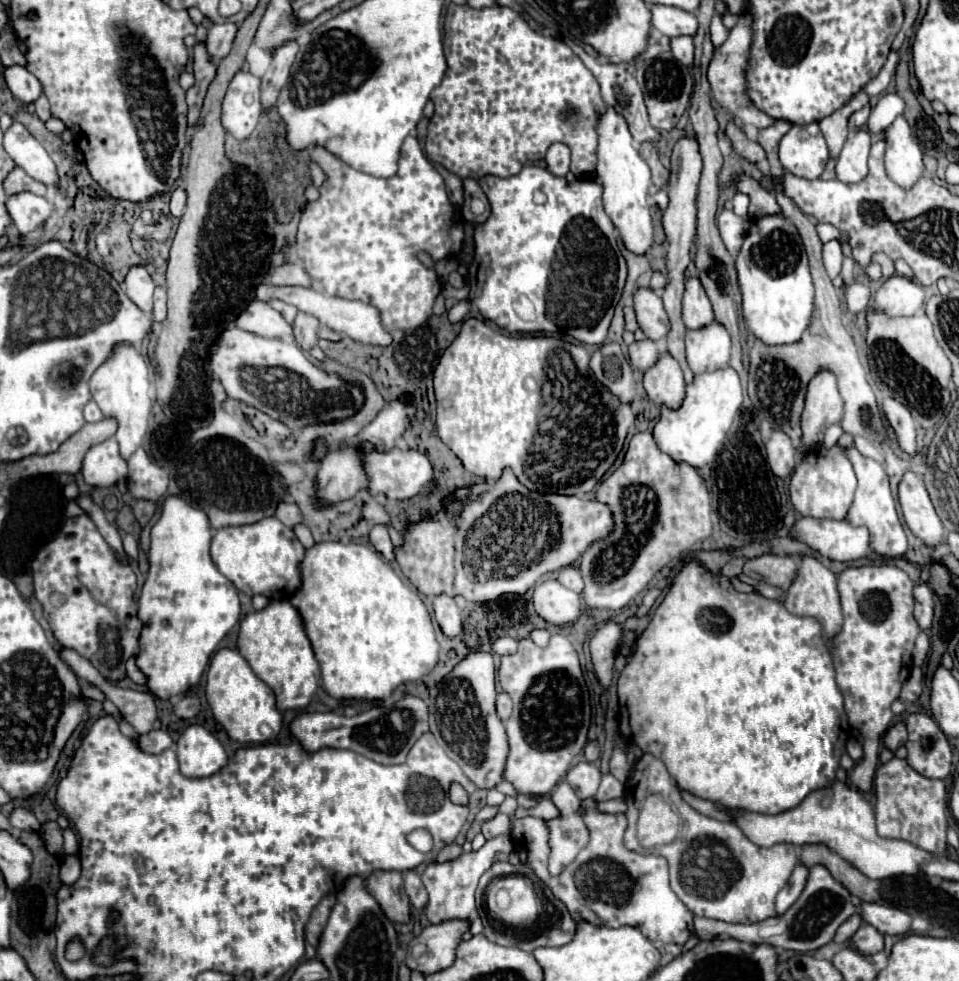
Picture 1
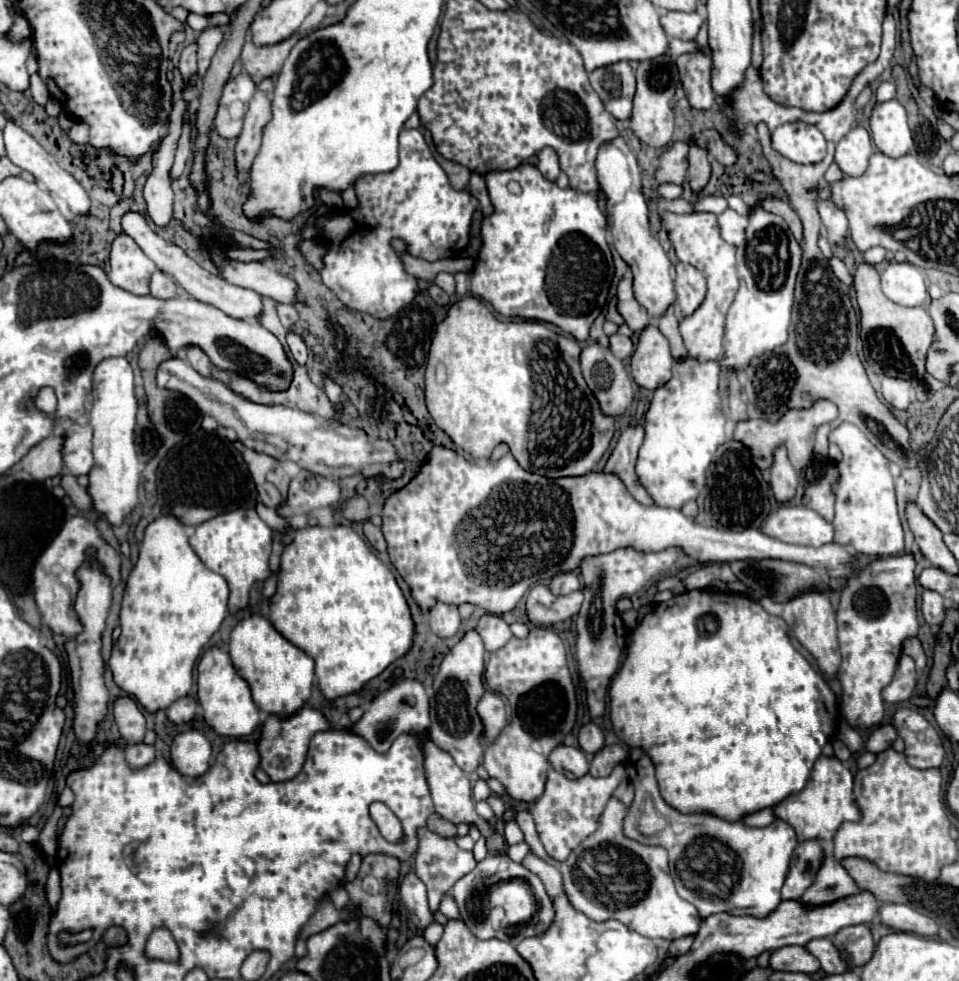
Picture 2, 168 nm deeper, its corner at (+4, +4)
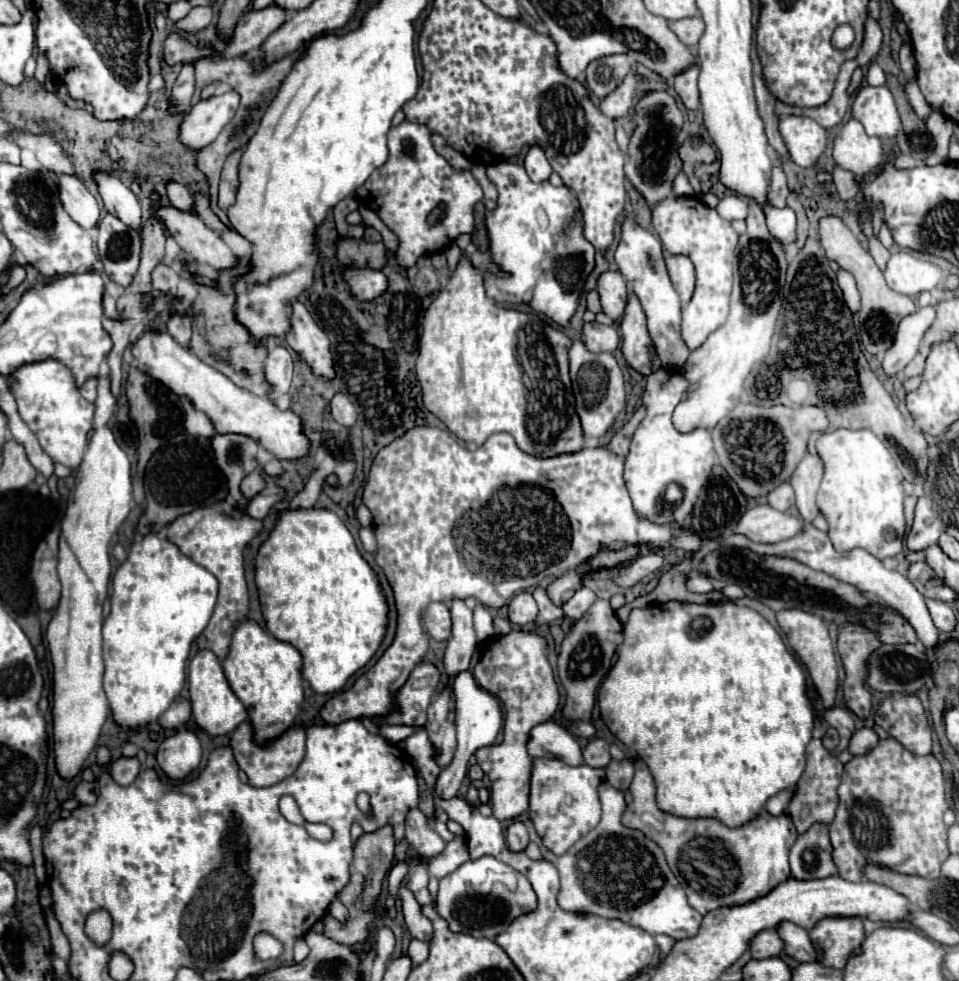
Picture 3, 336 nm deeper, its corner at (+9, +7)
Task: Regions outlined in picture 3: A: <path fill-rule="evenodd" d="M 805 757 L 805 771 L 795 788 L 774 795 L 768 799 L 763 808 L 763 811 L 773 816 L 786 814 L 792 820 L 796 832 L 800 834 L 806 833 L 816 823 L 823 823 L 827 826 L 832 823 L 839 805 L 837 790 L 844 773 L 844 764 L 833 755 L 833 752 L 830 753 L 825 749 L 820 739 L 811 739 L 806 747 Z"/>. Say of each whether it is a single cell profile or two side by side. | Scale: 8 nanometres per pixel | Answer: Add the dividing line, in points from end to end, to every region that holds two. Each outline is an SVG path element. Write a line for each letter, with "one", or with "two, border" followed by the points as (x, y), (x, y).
A: two, border (794, 789), (789, 801), (783, 813)

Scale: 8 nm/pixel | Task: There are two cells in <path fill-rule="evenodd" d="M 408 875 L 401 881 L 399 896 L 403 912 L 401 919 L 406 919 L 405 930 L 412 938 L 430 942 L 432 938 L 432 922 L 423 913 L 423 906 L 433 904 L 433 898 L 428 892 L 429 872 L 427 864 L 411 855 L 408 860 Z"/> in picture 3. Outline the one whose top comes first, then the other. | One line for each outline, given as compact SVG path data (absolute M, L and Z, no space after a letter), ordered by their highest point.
M411 855L408 862L410 868L408 875L405 877L408 888L411 892L414 892L414 896L416 896L419 905L425 906L433 904L433 898L428 892L430 874L427 869L427 864L422 863L413 855Z
M404 878L399 887L401 906L399 910L403 912L401 919L406 919L405 930L412 938L430 942L432 938L432 922L423 913L423 906L419 905L414 892L408 888L407 880Z

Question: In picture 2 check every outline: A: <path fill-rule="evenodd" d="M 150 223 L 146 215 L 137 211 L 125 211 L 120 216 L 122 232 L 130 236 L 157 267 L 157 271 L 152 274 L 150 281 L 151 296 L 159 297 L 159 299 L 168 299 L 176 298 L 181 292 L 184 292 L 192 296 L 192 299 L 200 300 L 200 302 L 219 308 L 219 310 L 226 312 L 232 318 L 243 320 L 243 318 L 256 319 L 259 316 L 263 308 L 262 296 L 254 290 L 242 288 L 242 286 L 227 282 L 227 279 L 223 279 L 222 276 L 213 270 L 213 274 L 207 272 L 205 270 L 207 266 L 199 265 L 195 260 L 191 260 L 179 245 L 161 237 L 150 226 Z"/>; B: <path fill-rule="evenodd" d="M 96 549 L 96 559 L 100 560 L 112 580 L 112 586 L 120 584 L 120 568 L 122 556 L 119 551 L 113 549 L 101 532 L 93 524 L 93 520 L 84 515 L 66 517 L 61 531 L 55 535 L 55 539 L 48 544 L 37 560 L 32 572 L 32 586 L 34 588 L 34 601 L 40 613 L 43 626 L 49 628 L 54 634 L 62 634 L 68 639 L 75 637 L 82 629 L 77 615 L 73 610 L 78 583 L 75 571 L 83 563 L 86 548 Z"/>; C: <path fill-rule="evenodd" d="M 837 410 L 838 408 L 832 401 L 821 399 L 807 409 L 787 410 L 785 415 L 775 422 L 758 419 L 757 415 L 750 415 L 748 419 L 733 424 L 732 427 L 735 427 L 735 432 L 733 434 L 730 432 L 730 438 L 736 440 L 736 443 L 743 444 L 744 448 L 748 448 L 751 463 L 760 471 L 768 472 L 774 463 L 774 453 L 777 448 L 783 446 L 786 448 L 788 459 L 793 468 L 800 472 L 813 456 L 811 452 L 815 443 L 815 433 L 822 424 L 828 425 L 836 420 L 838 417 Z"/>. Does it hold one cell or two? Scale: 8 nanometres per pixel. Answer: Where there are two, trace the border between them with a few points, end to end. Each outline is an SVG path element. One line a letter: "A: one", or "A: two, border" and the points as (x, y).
A: two, border (157, 269), (161, 269), (169, 275), (181, 291)
B: one
C: one

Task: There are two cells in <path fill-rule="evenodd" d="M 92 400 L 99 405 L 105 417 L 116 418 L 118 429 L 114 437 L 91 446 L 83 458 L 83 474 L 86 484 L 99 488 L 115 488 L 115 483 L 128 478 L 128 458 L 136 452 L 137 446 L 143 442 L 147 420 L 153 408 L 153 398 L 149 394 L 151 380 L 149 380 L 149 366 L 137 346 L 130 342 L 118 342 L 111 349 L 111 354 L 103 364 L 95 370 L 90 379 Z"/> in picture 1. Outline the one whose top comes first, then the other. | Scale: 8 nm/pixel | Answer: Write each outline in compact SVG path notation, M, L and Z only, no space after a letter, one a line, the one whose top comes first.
M118 342L111 349L111 354L103 364L95 370L90 379L92 400L99 405L105 417L116 418L118 429L114 436L119 443L121 456L128 460L137 446L143 442L147 420L153 408L153 398L149 394L151 380L149 380L149 366L137 346L130 342Z
M116 438L91 446L80 470L86 484L99 488L115 488L115 483L128 478L128 460L121 456Z

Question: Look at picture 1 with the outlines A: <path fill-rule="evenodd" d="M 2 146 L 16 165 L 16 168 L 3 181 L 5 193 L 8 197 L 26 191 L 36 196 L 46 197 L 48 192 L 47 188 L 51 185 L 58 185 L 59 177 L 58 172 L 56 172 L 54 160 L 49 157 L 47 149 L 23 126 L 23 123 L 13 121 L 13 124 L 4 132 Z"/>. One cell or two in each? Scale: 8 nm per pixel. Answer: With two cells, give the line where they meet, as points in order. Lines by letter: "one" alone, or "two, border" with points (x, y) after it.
A: two, border (16, 167), (22, 167), (32, 177), (48, 186)

